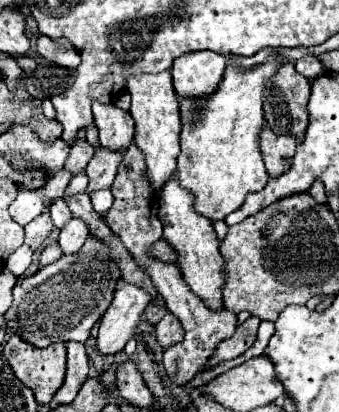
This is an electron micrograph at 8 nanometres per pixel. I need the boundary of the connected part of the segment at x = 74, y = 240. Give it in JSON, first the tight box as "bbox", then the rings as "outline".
{"bbox":[59,218,89,254],"outline":[[[71,218],[69,224],[59,232],[59,248],[63,250],[63,254],[75,254],[81,250],[87,236],[89,230],[85,228],[85,224],[79,218]]]}

